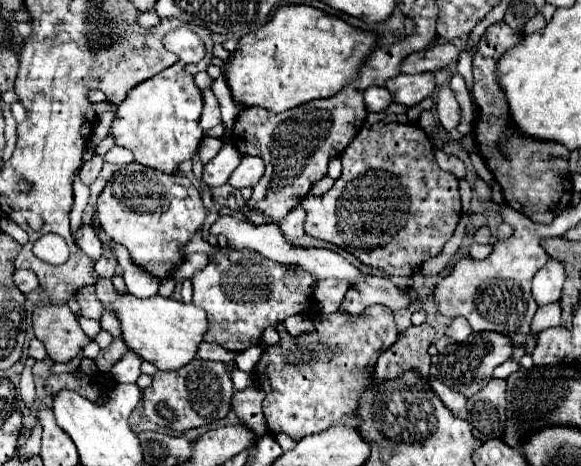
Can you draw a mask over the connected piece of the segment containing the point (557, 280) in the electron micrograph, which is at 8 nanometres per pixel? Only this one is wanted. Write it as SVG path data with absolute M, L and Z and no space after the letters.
M551 260L535 274L533 278L533 298L539 306L557 302L561 296L561 288L565 282L565 268L561 266L561 262Z

